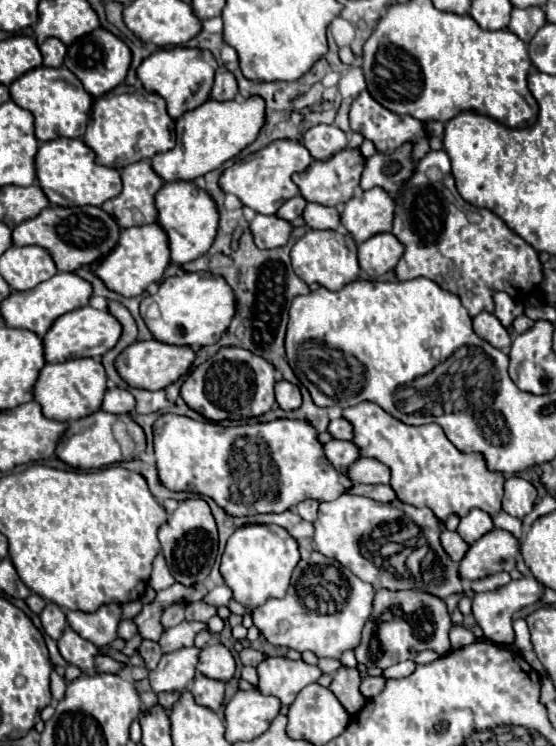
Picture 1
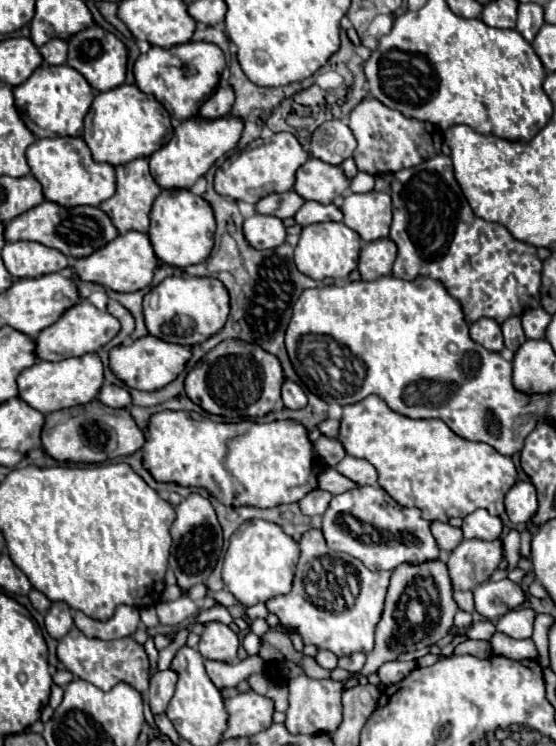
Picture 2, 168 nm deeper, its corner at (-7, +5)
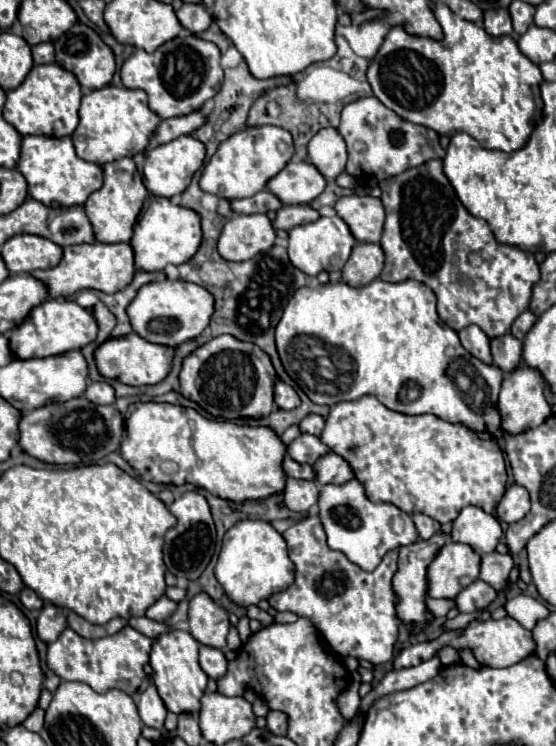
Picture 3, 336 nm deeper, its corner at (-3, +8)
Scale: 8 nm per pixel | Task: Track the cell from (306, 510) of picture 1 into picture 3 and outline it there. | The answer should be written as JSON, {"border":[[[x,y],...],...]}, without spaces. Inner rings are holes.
{"border":[[[287,478],[283,490],[283,502],[293,512],[307,512],[319,494],[319,484],[315,480],[295,480]]]}

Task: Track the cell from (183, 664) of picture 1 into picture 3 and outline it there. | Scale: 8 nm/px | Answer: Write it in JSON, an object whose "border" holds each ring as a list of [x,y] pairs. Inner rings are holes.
{"border":[[[153,684],[137,698],[137,708],[139,708],[139,716],[141,716],[145,726],[163,728],[167,708],[165,708],[165,704],[163,704],[163,700],[157,694],[157,688]]]}

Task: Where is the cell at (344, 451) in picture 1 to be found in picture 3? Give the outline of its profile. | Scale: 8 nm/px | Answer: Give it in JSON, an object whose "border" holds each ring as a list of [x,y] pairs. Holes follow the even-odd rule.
{"border":[[[301,434],[291,444],[287,444],[285,456],[293,458],[299,464],[313,464],[317,458],[321,458],[321,454],[327,454],[327,452],[329,448],[317,436]]]}

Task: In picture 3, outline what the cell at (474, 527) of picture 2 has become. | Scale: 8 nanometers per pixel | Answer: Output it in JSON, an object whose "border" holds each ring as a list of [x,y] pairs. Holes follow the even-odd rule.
{"border":[[[465,506],[453,522],[453,542],[469,544],[477,554],[493,552],[503,536],[503,530],[493,514],[477,506]]]}

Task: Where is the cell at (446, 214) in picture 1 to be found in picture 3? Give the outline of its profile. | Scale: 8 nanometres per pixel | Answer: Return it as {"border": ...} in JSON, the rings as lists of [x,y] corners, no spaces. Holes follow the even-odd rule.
{"border":[[[429,160],[417,168],[409,168],[399,176],[387,178],[379,184],[383,196],[381,202],[385,206],[385,228],[381,238],[381,248],[385,254],[385,266],[381,272],[381,280],[385,282],[403,282],[417,280],[429,286],[437,296],[437,312],[439,318],[459,332],[471,324],[479,326],[489,340],[509,334],[513,320],[529,308],[531,288],[539,278],[539,266],[531,252],[519,250],[515,246],[499,244],[489,228],[489,224],[481,218],[471,216],[465,206],[459,202],[453,186],[443,174],[441,160]],[[475,252],[481,256],[479,266],[469,264],[469,254]]]}

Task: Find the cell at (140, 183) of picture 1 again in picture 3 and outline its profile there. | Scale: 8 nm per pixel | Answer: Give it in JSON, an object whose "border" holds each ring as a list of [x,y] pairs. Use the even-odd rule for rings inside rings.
{"border":[[[121,158],[117,162],[109,162],[103,166],[103,186],[93,192],[87,202],[83,204],[87,218],[93,226],[93,234],[97,242],[129,242],[133,234],[133,224],[139,216],[139,210],[143,206],[143,200],[147,196],[147,190],[143,186],[143,178],[135,168],[133,158]]]}

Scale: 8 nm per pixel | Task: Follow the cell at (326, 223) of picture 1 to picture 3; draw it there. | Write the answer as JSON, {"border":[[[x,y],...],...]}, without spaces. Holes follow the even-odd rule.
{"border":[[[303,204],[303,206],[283,206],[281,210],[277,210],[277,216],[273,220],[273,228],[289,232],[295,226],[315,222],[317,218],[319,218],[319,212],[313,210],[307,204]]]}

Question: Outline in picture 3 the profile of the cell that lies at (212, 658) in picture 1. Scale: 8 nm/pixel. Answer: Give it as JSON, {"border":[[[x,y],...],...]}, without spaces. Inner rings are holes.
{"border":[[[201,592],[189,602],[189,632],[201,644],[213,648],[225,648],[229,632],[229,614],[209,594]]]}

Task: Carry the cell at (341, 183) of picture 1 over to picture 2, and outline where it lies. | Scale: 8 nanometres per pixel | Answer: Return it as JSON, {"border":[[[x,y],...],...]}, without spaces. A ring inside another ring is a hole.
{"border":[[[315,157],[301,165],[295,175],[295,191],[301,193],[305,201],[321,201],[325,205],[345,195],[349,185],[351,179],[339,165],[329,165]]]}

